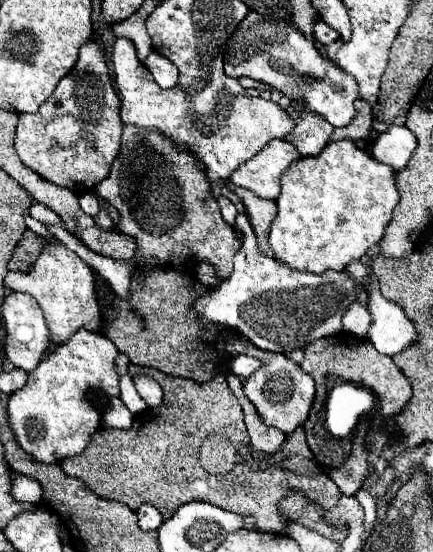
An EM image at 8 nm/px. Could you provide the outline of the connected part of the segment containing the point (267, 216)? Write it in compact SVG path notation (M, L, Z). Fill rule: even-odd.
M232 182L226 184L228 188L232 188L240 200L246 204L246 210L250 212L248 218L250 218L250 224L254 228L254 234L256 234L256 240L260 244L260 250L274 258L274 252L268 244L268 234L270 234L270 226L272 226L272 220L276 218L276 202L274 200L266 200L266 198L258 198L256 194L252 194L250 190L244 190L244 188L238 188L234 186Z

